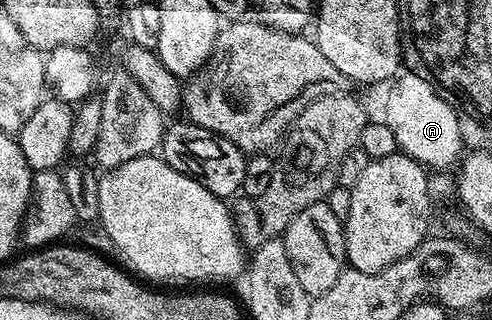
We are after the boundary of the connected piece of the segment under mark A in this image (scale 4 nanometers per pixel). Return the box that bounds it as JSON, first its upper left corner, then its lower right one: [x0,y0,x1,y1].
[382,71,465,169]

